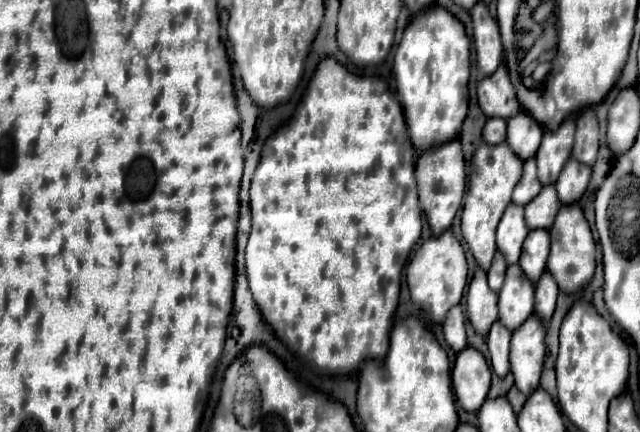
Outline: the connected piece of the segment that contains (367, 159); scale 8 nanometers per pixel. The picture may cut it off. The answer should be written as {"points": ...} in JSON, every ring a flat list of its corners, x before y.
{"points":[[324,57,318,63,314,77,308,83,300,111,288,123,284,123,274,135,270,135,262,147,262,157,250,185,252,231,246,245,246,275,250,283,250,293,258,309,262,311,264,319,274,327,274,331,288,345,288,349,308,359,312,366,320,371,348,375,356,371,360,363,364,363,366,359,382,361,384,353,388,351,388,333,392,329,392,315,398,305,402,267,406,265,422,231,422,211,418,205,414,179,416,163,414,155,416,149,412,149,412,143,408,141,402,105,398,103,394,91,390,91,388,85,378,79,362,79,350,75,348,69,340,65,334,57]]}

